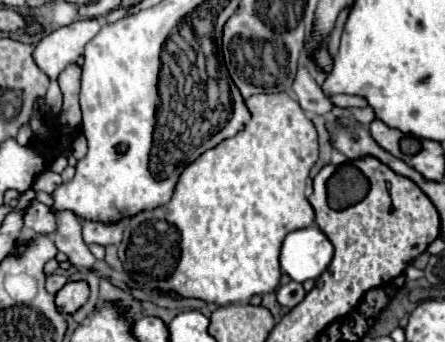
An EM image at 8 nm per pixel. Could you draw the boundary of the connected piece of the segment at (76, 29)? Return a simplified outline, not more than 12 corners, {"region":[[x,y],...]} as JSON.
{"region":[[95,18],[57,28],[35,46],[35,64],[57,80],[99,32]]}

